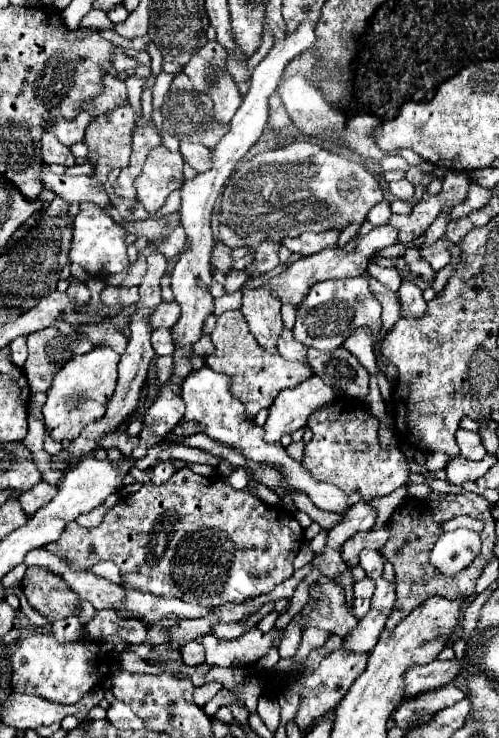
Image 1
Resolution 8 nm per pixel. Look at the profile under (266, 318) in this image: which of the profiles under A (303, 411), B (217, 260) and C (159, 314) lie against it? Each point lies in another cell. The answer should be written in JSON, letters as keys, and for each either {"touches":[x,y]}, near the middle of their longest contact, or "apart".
{"A":"apart","B":"apart","C":"apart"}

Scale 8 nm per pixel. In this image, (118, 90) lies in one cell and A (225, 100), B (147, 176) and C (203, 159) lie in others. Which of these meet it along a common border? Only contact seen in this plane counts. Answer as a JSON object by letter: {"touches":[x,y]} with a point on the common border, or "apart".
{"A":"apart","B":"apart","C":"apart"}

